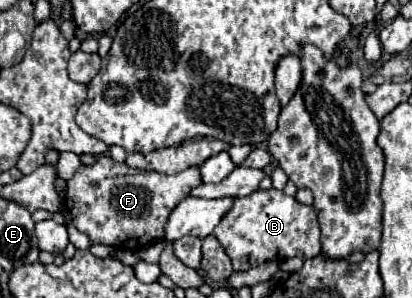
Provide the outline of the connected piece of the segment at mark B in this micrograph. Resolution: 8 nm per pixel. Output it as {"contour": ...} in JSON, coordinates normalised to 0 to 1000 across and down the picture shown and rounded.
{"contour":[[[626,634],[612,654],[568,668],[563,701],[539,728],[515,789],[558,862],[568,916],[612,903],[612,869],[617,896],[626,896],[646,876],[684,876],[694,862],[757,869],[782,842],[777,755],[762,695],[728,688],[714,661],[694,661],[689,641],[675,634]]]}

